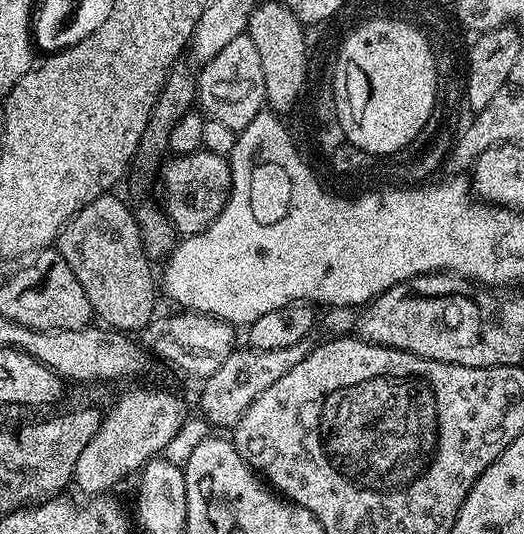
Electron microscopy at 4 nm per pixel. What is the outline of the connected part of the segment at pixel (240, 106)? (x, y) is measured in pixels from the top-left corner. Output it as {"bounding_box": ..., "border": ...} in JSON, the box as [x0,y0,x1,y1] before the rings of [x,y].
{"bounding_box":[198,36,266,131],"border":[[[249,36],[233,39],[198,70],[198,104],[210,120],[225,123],[225,127],[236,131],[249,127],[255,116],[264,112],[266,100],[265,75],[261,72],[261,58],[253,39]]]}

